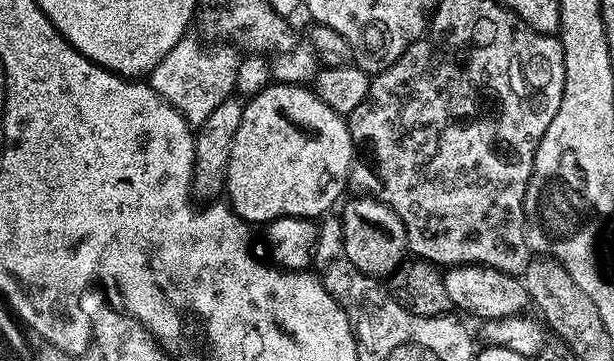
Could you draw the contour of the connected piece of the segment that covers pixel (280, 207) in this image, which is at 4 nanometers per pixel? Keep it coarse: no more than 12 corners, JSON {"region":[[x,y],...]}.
{"region":[[309,87],[245,101],[224,196],[254,226],[350,184],[343,116]]}

